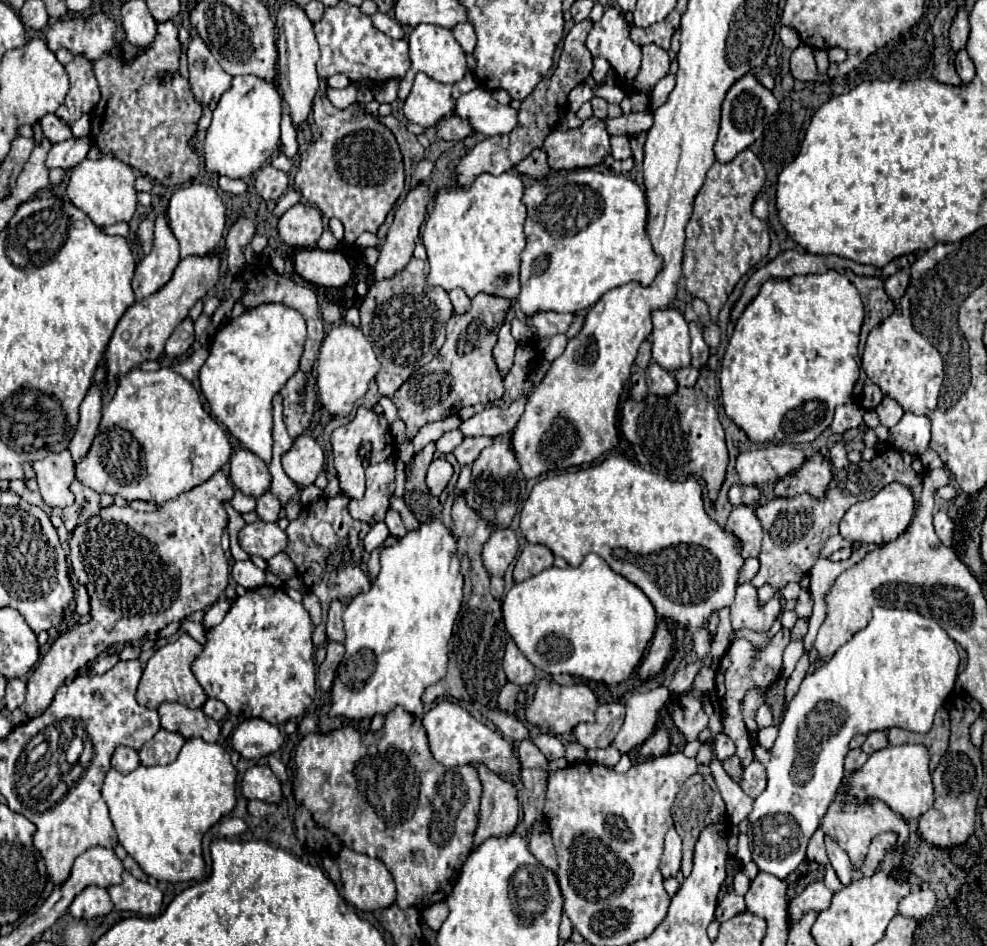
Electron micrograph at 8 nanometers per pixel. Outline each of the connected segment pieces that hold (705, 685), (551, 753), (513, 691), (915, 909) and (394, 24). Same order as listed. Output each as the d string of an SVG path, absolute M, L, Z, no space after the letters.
M702 668L702 670L698 672L698 676L696 676L696 680L694 680L692 688L696 688L698 692L708 692L708 688L715 685L715 678L715 671L710 668Z
M538 734L532 736L532 744L538 746L538 750L548 758L548 760L556 760L564 756L564 746L558 738L554 738L552 734Z
M506 682L506 684L502 686L502 690L500 690L500 696L498 696L498 706L500 706L500 710L512 714L514 708L516 708L520 690L522 690L522 688L520 688L518 684L514 684L514 682Z
M914 890L898 906L898 914L908 918L924 918L936 906L936 894L932 890Z
M377 12L371 16L372 22L378 30L394 39L402 39L405 35L402 25L388 14Z

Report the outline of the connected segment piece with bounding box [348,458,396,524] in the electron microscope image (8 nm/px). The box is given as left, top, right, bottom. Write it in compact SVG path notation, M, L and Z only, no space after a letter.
M394 458L368 466L366 470L366 494L362 500L350 500L348 510L352 518L368 524L384 520L388 512L388 500L394 494Z

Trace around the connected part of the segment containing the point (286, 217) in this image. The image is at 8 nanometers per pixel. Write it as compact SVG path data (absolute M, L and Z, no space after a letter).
M298 202L286 210L278 222L278 234L282 242L298 248L314 248L322 232L322 214L308 202Z

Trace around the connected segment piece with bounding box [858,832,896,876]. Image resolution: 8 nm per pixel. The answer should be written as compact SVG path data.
M884 832L880 836L876 836L870 844L868 856L864 860L864 864L858 868L862 876L872 876L878 868L878 864L888 856L888 852L892 852L896 846L896 832Z

